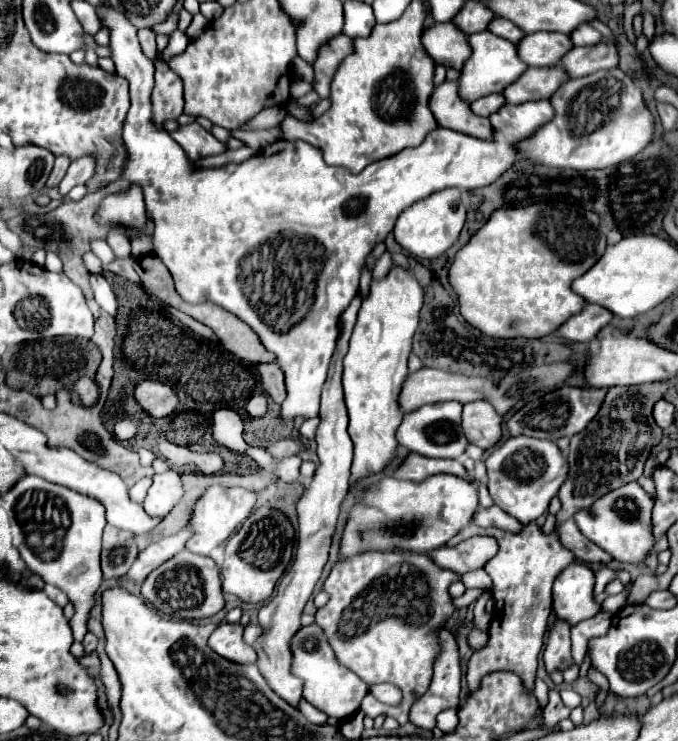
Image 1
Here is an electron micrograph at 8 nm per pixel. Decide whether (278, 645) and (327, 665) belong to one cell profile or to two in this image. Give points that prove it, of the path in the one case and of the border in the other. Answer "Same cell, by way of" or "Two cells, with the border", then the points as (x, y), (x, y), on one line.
Two cells, with the border (302, 626), (293, 635), (293, 638), (290, 638), (290, 652), (292, 655), (290, 670), (295, 677), (298, 677), (298, 680), (302, 681), (302, 698)

